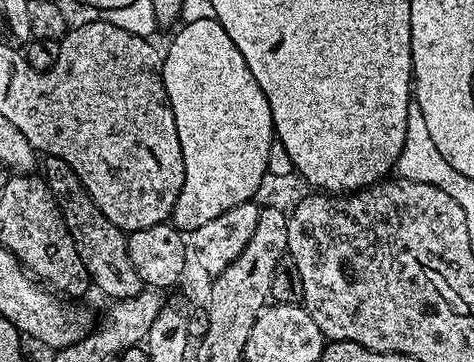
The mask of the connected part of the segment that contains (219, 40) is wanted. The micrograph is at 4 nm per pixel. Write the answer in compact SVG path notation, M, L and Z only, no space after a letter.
M218 19L192 20L179 25L176 33L170 47L164 50L162 79L184 156L184 184L180 196L176 196L172 222L178 230L189 232L200 228L200 224L208 224L208 220L216 220L220 212L228 212L228 208L236 208L236 204L244 204L255 197L262 181L267 181L268 152L272 152L276 135L268 96L260 92L260 84L256 84L256 76L248 72L240 48L232 44L232 36L224 32Z

